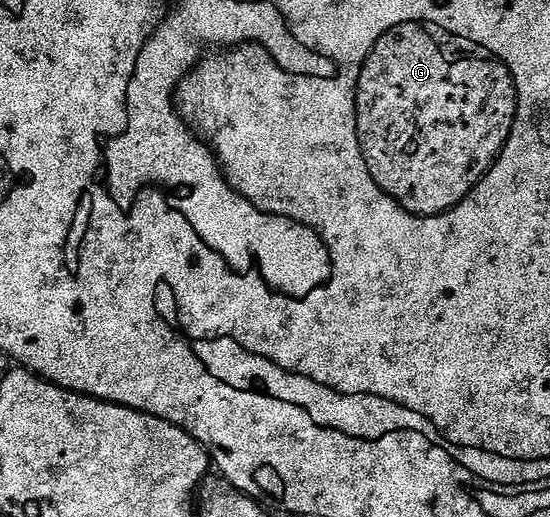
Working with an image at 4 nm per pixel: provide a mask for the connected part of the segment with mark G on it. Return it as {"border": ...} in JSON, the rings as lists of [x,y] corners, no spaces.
{"border":[[[398,19],[398,23],[390,23],[374,43],[370,43],[364,61],[358,63],[358,75],[354,79],[354,144],[358,146],[358,155],[362,155],[362,167],[366,167],[366,176],[370,183],[386,195],[386,199],[394,199],[400,209],[412,213],[412,218],[446,219],[446,215],[454,215],[486,179],[490,179],[490,171],[502,163],[502,155],[506,155],[506,147],[510,147],[510,139],[514,139],[514,130],[518,127],[518,115],[522,115],[522,91],[518,87],[518,75],[514,67],[498,55],[498,51],[490,51],[486,43],[478,43],[478,39],[469,39],[466,35],[458,35],[458,31],[450,31],[450,27],[442,27],[442,23],[434,23],[434,19]]]}

